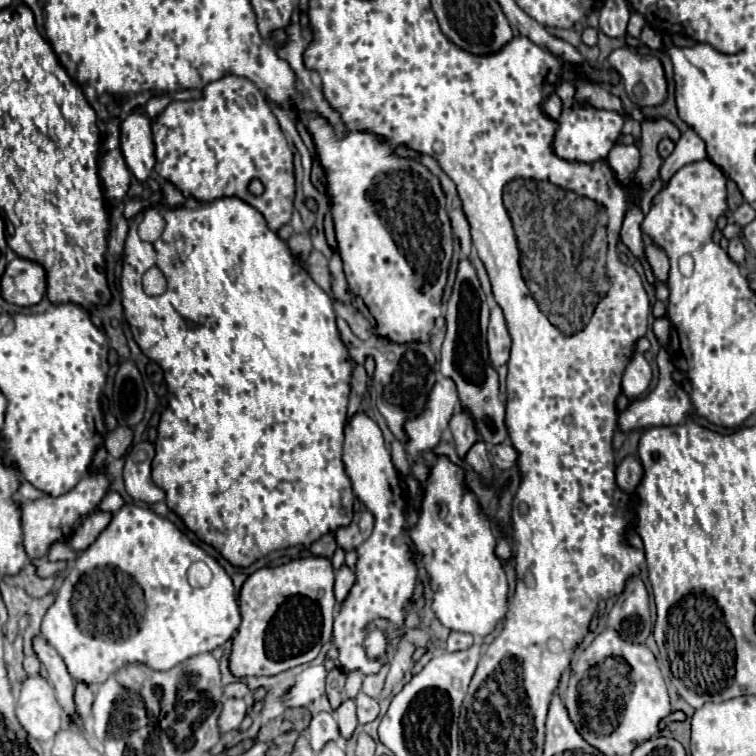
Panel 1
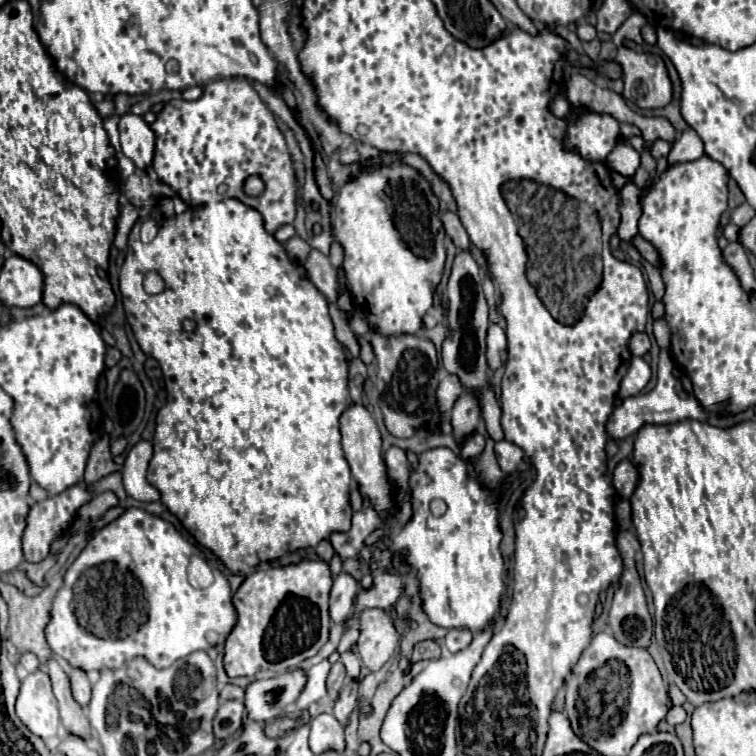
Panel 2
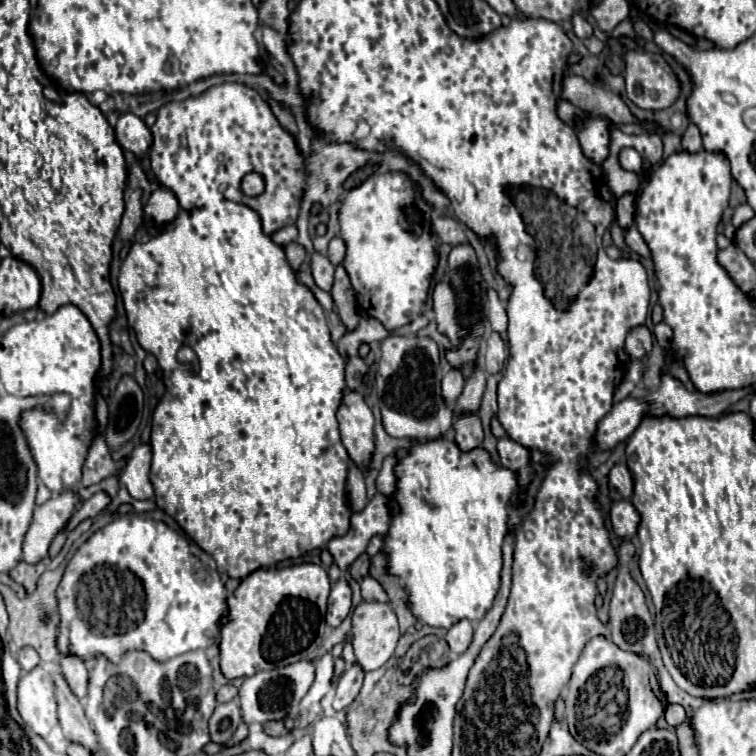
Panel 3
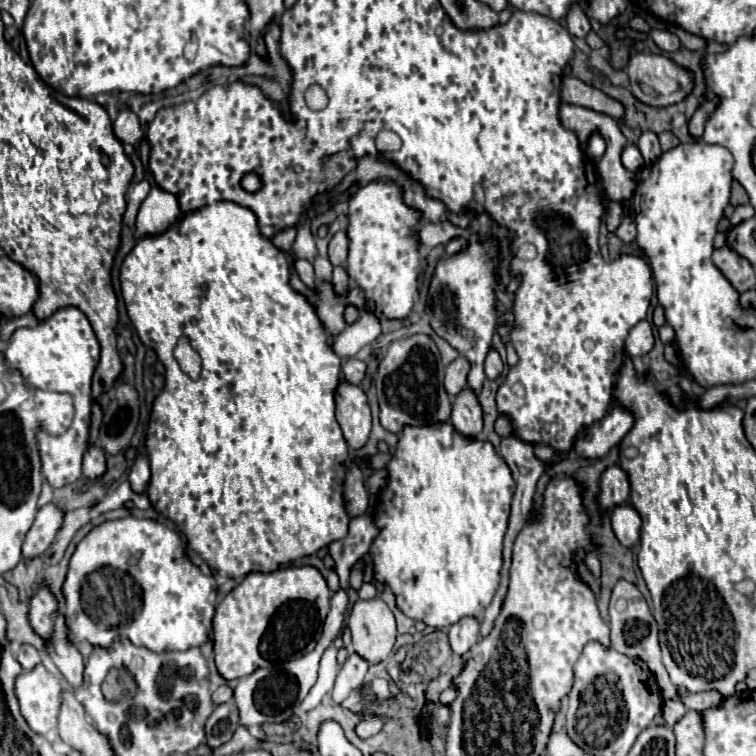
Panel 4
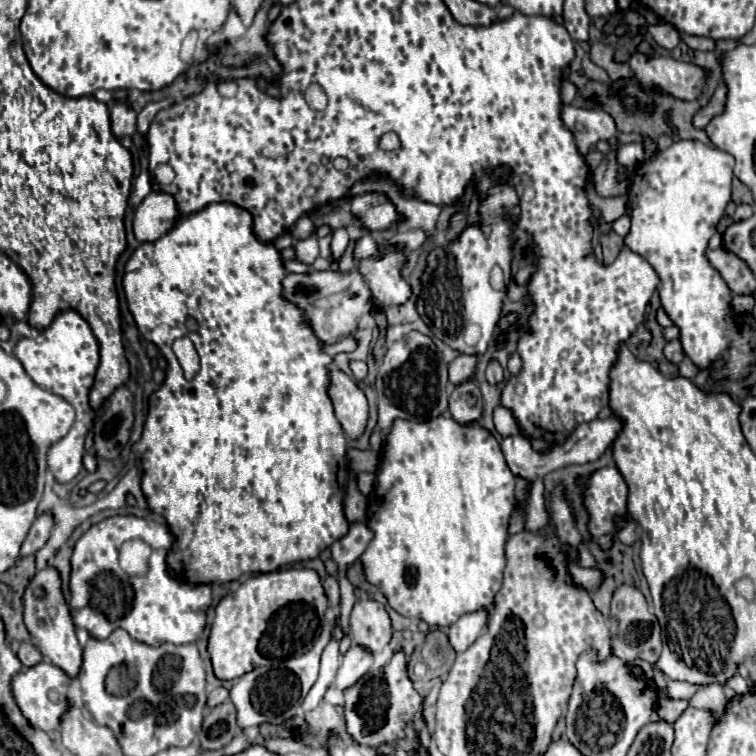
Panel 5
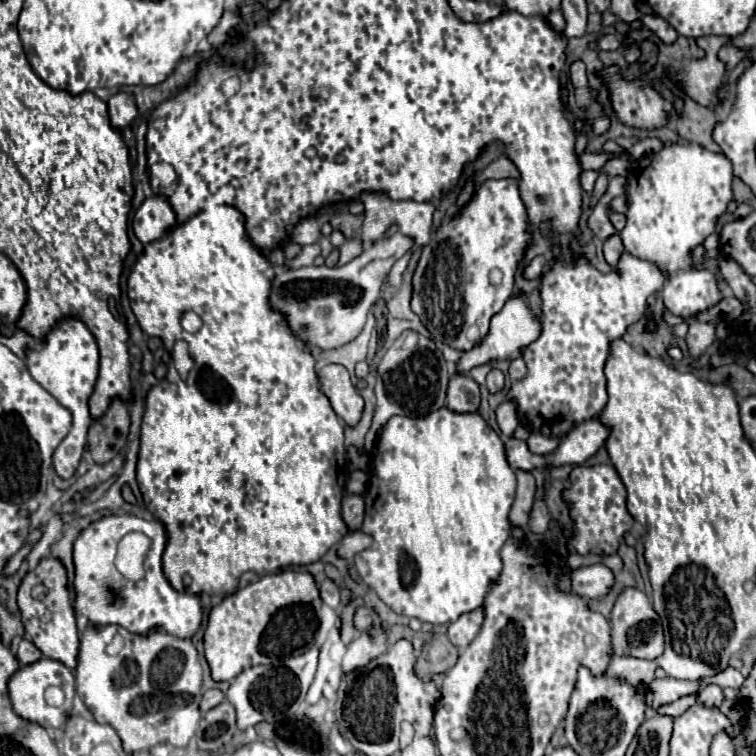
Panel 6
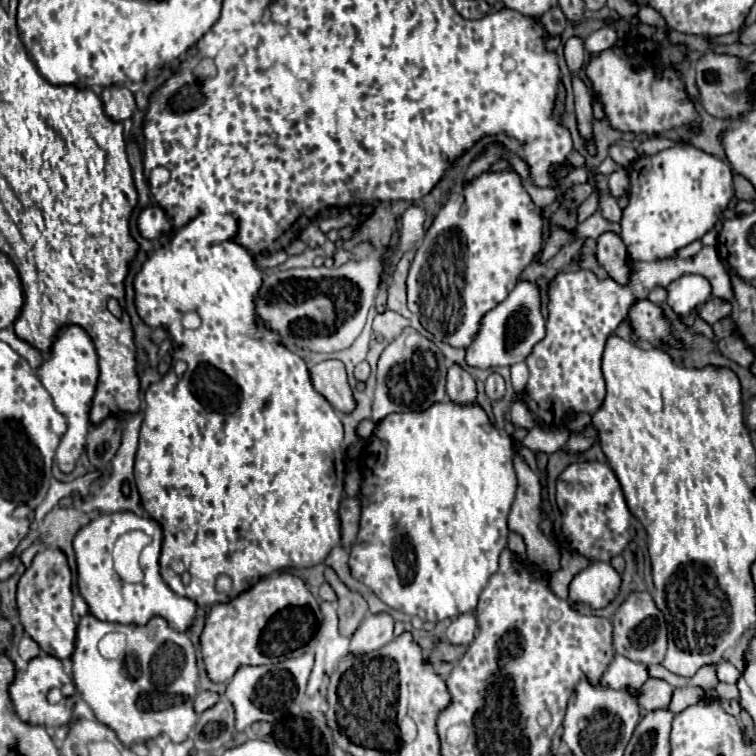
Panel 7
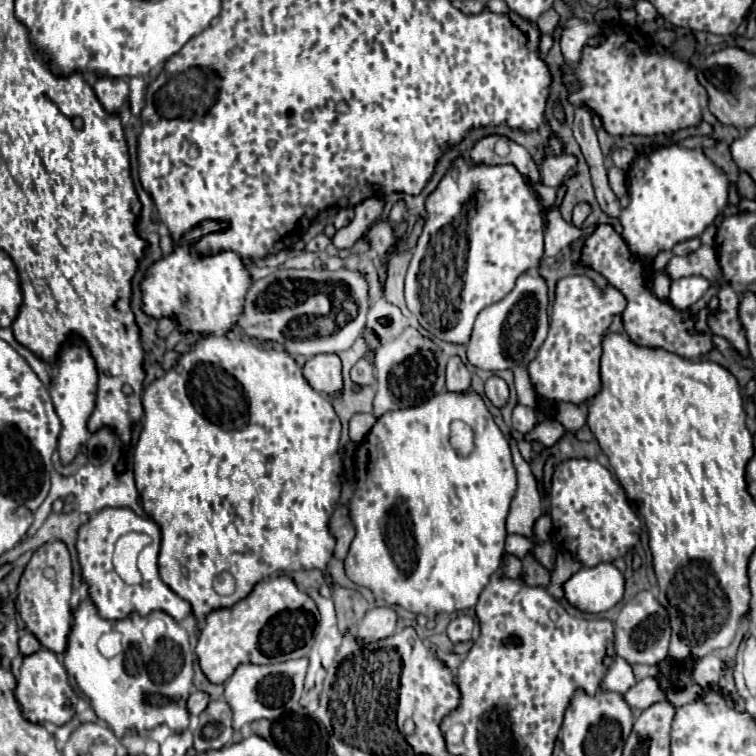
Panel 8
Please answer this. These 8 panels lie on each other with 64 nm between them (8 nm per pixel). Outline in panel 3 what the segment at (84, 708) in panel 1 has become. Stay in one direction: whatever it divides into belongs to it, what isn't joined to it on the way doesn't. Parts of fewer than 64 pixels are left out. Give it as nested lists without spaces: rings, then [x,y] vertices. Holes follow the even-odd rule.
[[[64,656],[62,662],[62,674],[70,686],[70,690],[78,696],[78,698],[84,698],[88,694],[88,668],[84,666],[82,660],[76,660],[76,656]]]

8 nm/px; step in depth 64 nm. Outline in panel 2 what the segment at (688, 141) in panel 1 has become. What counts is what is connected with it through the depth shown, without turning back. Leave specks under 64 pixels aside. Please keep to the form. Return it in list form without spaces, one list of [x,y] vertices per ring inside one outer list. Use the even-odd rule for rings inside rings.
[[[688,128],[674,142],[672,152],[668,154],[668,166],[682,164],[682,162],[688,162],[688,160],[698,160],[702,156],[704,156],[704,144],[702,144],[702,140],[700,140],[700,136],[692,128]]]

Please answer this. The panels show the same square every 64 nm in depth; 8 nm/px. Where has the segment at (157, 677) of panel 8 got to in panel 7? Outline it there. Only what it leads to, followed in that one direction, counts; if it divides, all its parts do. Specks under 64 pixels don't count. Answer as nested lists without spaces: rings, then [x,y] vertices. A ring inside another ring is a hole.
[[[84,616],[78,622],[76,632],[76,652],[72,654],[72,676],[76,690],[86,700],[86,704],[94,710],[96,720],[110,726],[120,742],[126,748],[134,744],[146,744],[148,740],[158,738],[160,734],[168,734],[172,742],[184,742],[192,728],[196,726],[196,712],[194,712],[194,698],[198,694],[198,666],[196,666],[196,650],[186,634],[180,634],[168,628],[166,620],[154,618],[146,626],[124,626],[124,624],[110,624],[100,622],[94,616]],[[108,632],[122,632],[126,634],[126,654],[118,656],[116,660],[106,660],[98,652],[98,642]]]

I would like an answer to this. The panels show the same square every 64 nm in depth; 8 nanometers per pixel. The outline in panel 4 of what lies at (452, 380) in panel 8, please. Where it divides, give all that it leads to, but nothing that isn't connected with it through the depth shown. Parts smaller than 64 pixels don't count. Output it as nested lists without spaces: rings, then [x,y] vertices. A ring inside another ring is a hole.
[[[464,388],[452,404],[452,426],[466,438],[476,438],[482,432],[482,408],[472,390]]]

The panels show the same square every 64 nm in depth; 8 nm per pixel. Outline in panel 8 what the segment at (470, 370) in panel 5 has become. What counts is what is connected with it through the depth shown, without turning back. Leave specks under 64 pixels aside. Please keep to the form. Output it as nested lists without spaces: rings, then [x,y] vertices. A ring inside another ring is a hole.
[[[524,272],[516,280],[514,290],[500,302],[484,308],[476,318],[472,338],[468,342],[468,362],[480,370],[506,370],[514,366],[528,366],[536,356],[548,332],[548,288],[540,276]]]

